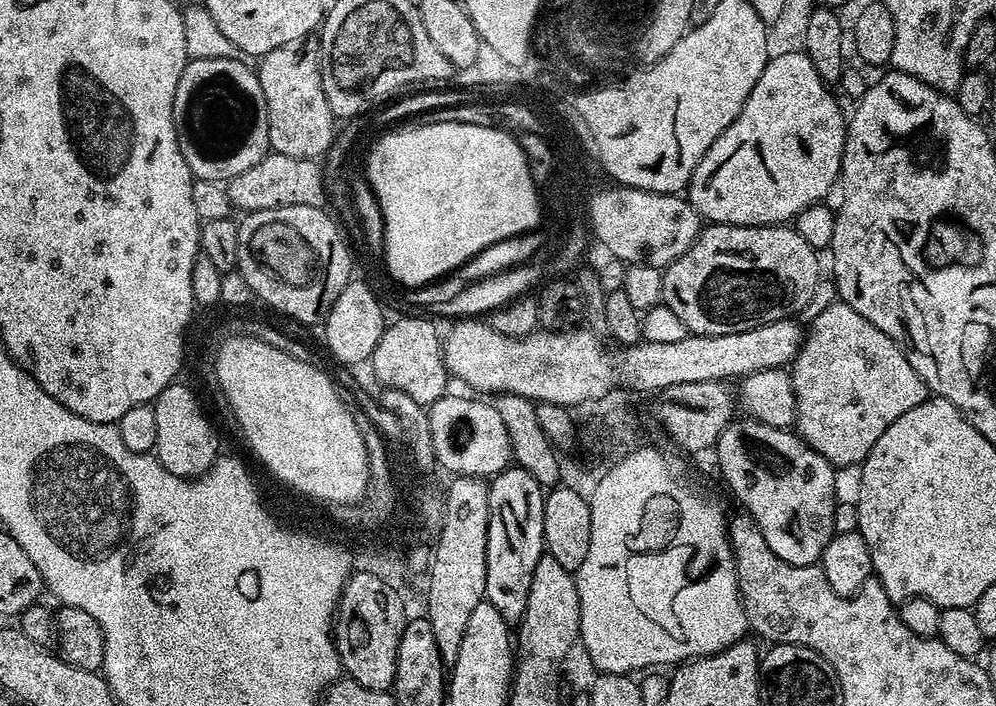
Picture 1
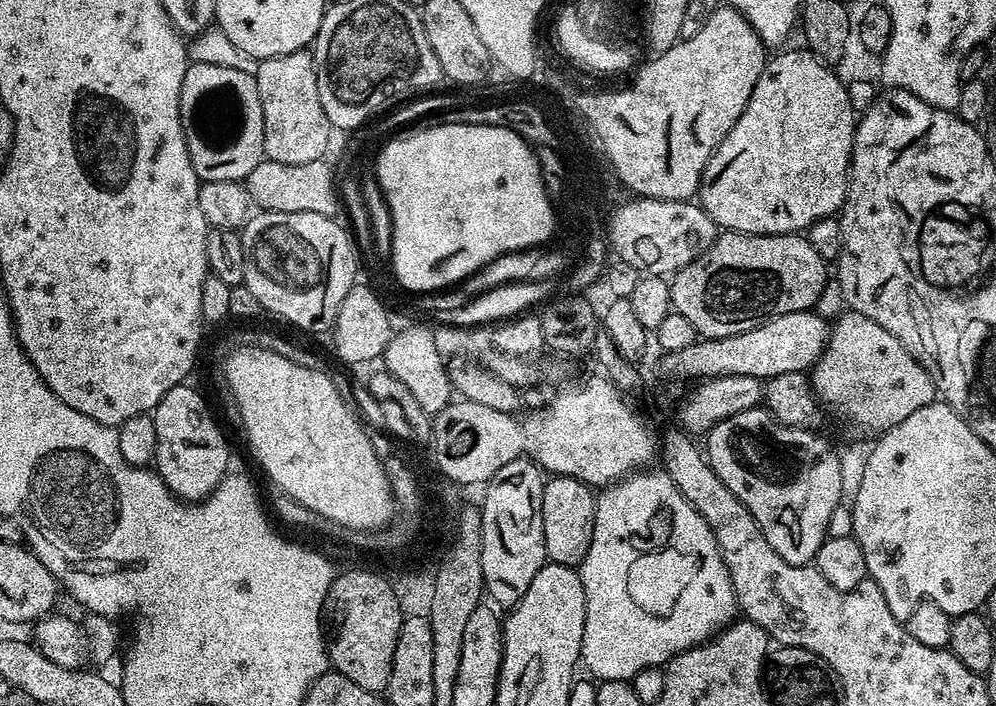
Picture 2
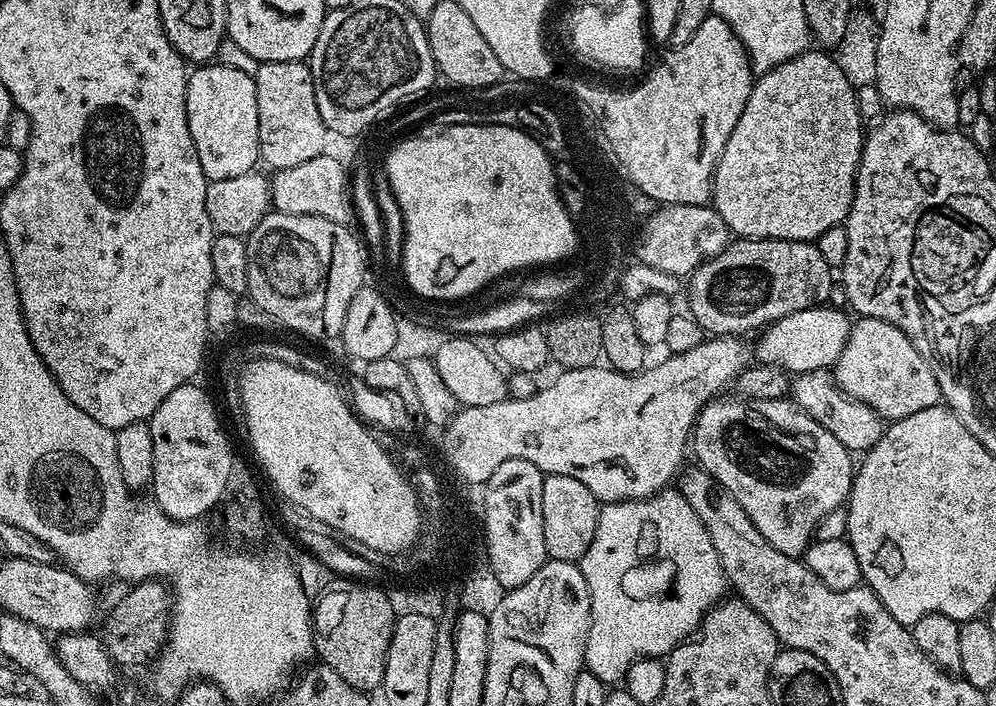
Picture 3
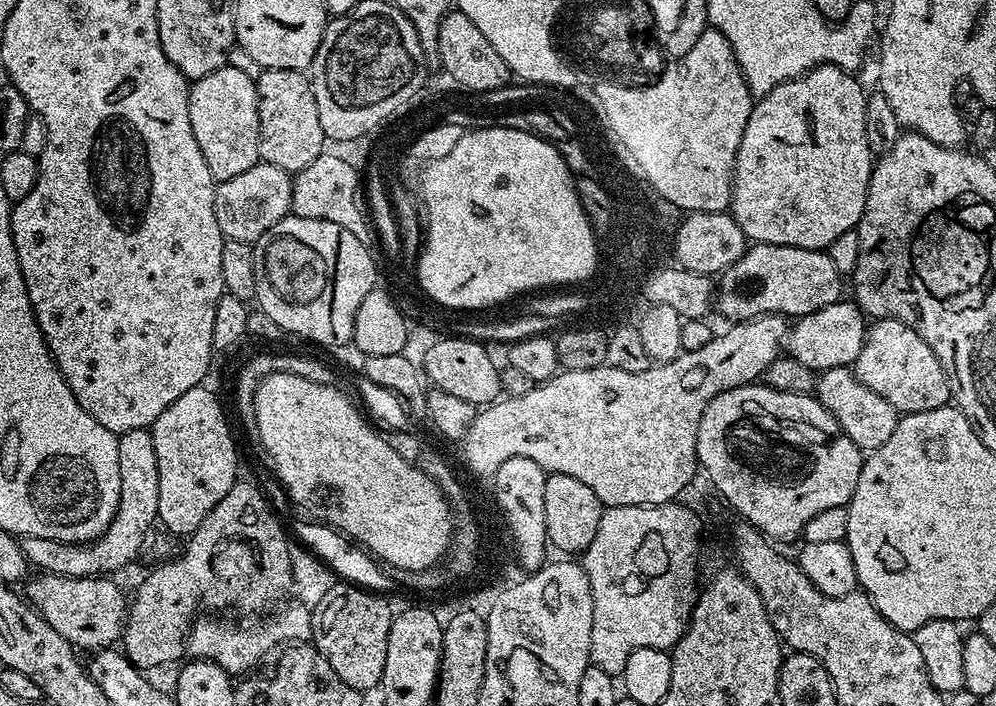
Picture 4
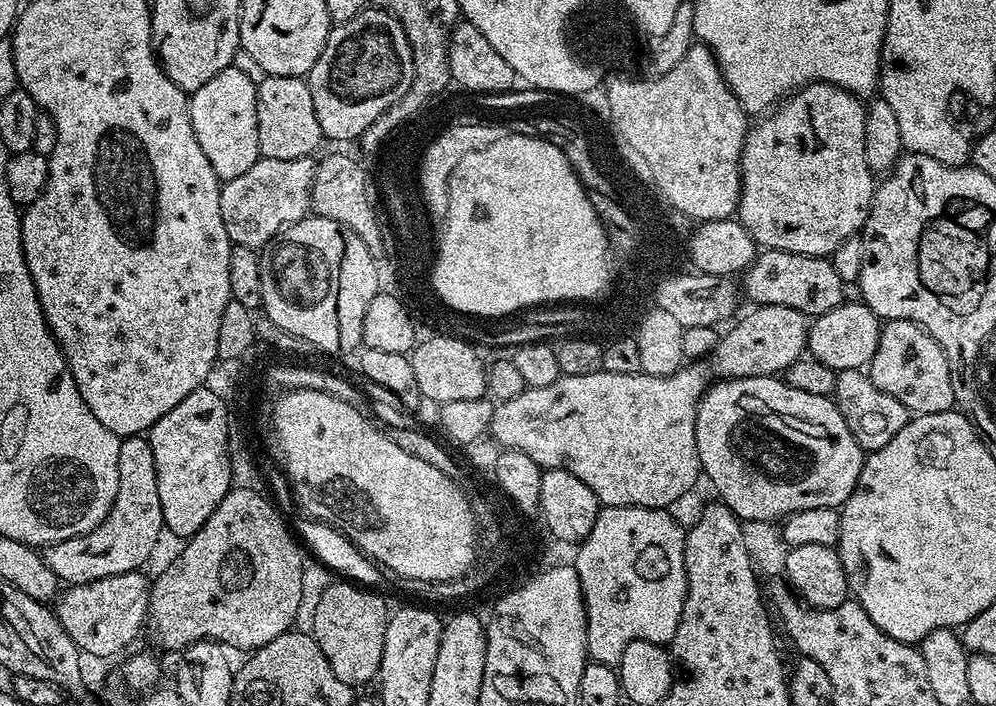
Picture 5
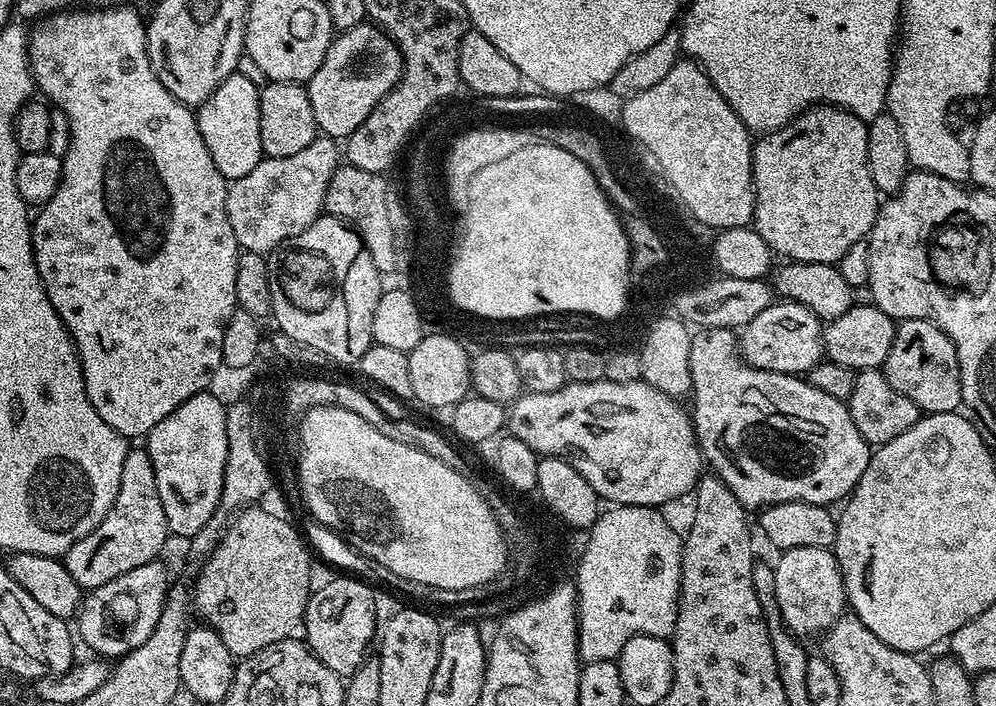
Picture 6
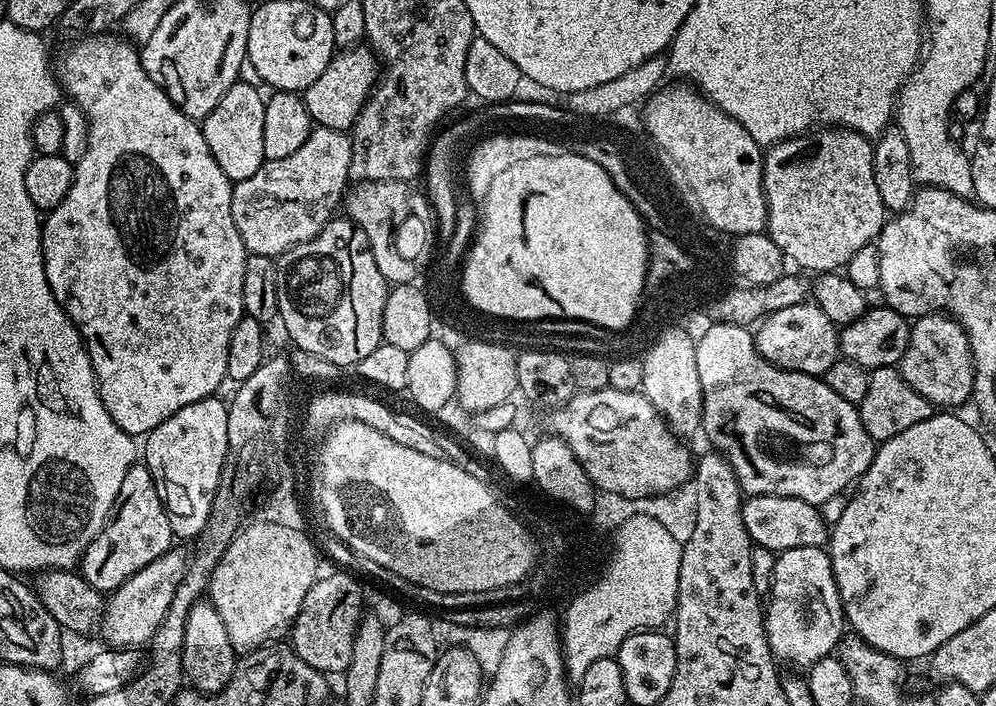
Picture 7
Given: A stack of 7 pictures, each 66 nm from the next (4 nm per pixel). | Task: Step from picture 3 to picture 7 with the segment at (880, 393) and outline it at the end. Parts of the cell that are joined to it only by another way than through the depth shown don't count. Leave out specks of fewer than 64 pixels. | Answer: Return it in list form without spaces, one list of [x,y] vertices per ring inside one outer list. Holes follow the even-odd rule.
[[[929,312],[911,321],[906,354],[902,354],[898,367],[900,376],[937,409],[953,410],[971,401],[974,362],[968,335],[959,320],[943,312]]]

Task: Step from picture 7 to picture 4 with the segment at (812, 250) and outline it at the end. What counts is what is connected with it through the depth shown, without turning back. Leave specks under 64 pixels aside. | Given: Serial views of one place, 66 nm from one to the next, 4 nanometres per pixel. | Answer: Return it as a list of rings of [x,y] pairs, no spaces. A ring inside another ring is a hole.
[[[820,64],[801,76],[774,86],[764,96],[759,97],[752,105],[752,113],[746,122],[746,130],[736,151],[736,165],[732,169],[732,187],[730,213],[749,241],[758,244],[777,244],[778,246],[798,246],[826,250],[838,234],[853,231],[864,213],[868,182],[872,176],[874,148],[868,143],[867,130],[860,129],[860,100],[866,95],[866,89],[856,81],[855,75],[833,64]]]

